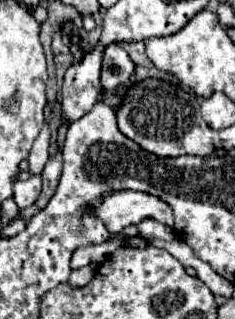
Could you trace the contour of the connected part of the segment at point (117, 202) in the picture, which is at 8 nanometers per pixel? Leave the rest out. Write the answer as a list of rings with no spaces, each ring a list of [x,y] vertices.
[[[120,191],[108,195],[98,207],[96,215],[110,233],[120,233],[128,225],[138,225],[142,219],[156,219],[174,227],[174,215],[168,203],[140,191]]]

